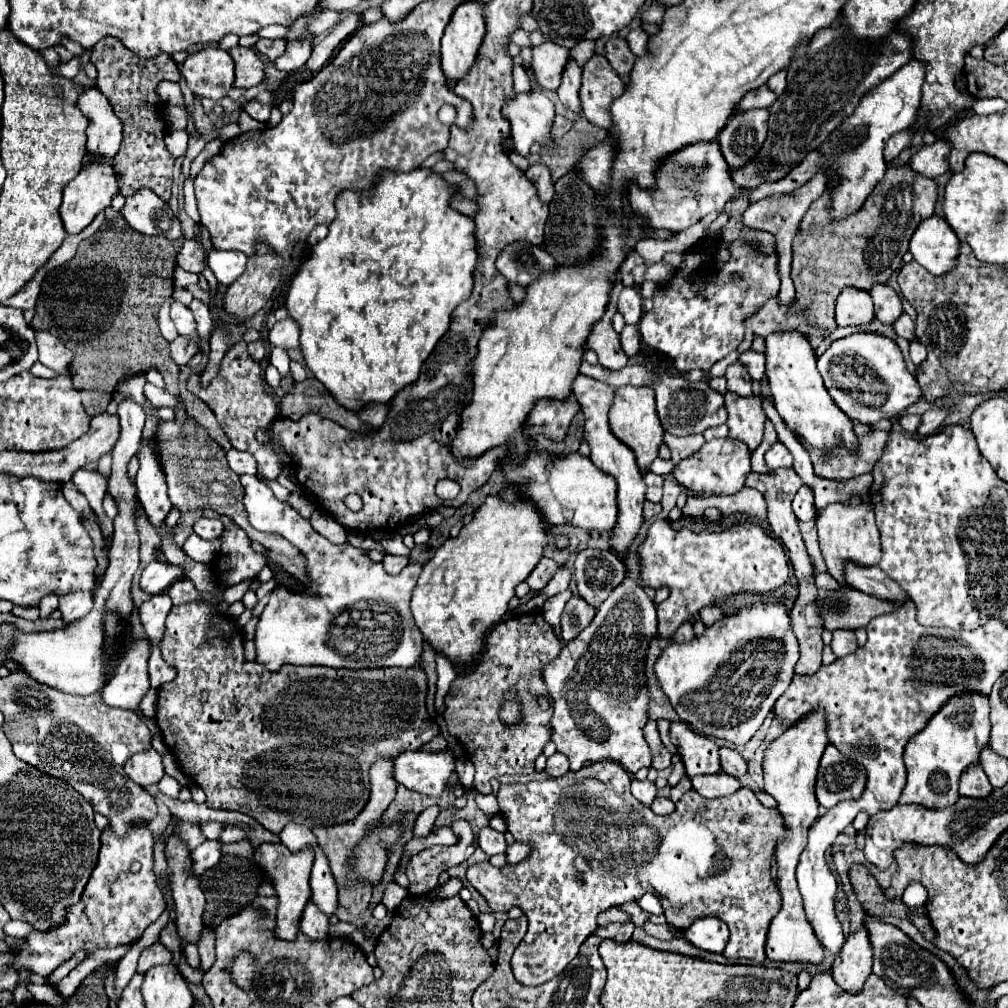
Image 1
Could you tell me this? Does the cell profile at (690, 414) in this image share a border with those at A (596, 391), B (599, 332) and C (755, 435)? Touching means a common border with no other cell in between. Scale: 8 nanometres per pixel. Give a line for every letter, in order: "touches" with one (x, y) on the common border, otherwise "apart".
A: touches (597, 379)
B: touches (612, 371)
C: touches (725, 408)

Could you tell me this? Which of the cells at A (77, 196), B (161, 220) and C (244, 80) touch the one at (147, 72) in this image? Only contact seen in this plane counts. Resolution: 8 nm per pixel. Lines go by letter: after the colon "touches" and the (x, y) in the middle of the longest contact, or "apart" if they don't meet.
A: touches (115, 177)
B: touches (149, 189)
C: apart

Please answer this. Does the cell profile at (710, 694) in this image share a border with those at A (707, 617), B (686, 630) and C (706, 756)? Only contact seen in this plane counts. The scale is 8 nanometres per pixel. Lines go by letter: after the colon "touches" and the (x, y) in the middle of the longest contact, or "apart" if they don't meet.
A: touches (715, 622)
B: touches (683, 641)
C: touches (703, 735)

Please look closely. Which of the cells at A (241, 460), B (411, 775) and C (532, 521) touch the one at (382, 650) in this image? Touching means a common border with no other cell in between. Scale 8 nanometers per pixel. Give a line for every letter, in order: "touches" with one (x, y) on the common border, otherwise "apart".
A: touches (247, 473)
B: apart
C: touches (410, 605)

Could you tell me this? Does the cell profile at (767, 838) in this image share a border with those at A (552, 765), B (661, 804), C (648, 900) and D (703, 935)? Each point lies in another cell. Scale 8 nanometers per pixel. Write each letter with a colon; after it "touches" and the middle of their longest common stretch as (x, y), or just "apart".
A: touches (559, 777)
B: touches (662, 814)
C: touches (656, 896)
D: touches (720, 920)

